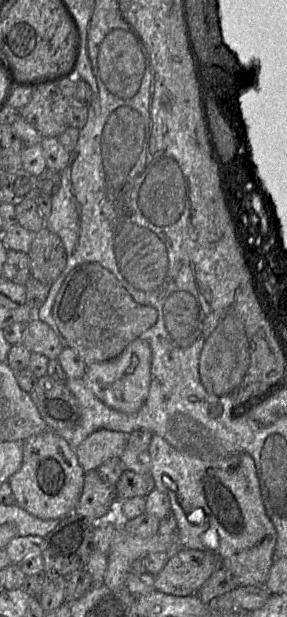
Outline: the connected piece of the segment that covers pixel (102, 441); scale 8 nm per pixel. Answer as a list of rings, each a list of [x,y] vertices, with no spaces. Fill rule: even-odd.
[[[98,430],[75,449],[84,472],[97,470],[105,461],[119,457],[127,447],[128,435],[120,431]]]

